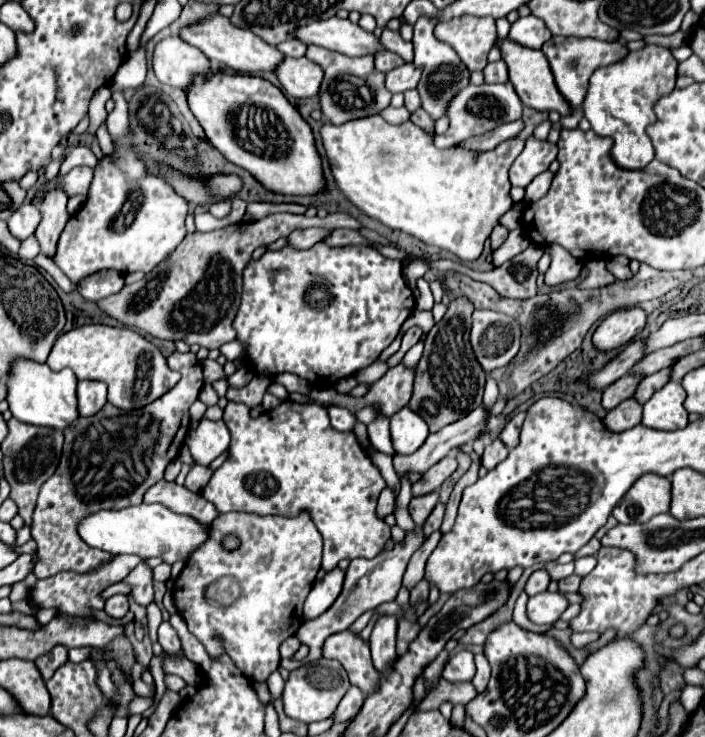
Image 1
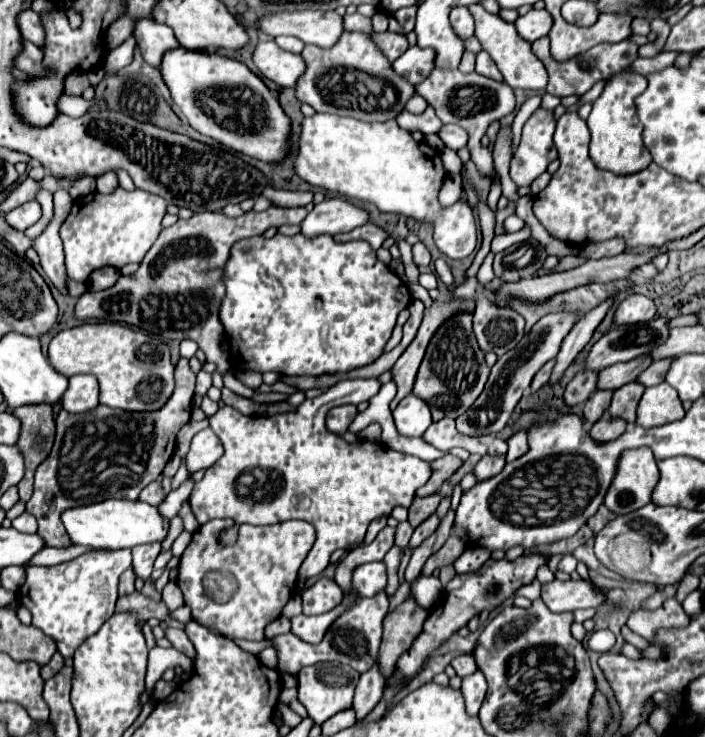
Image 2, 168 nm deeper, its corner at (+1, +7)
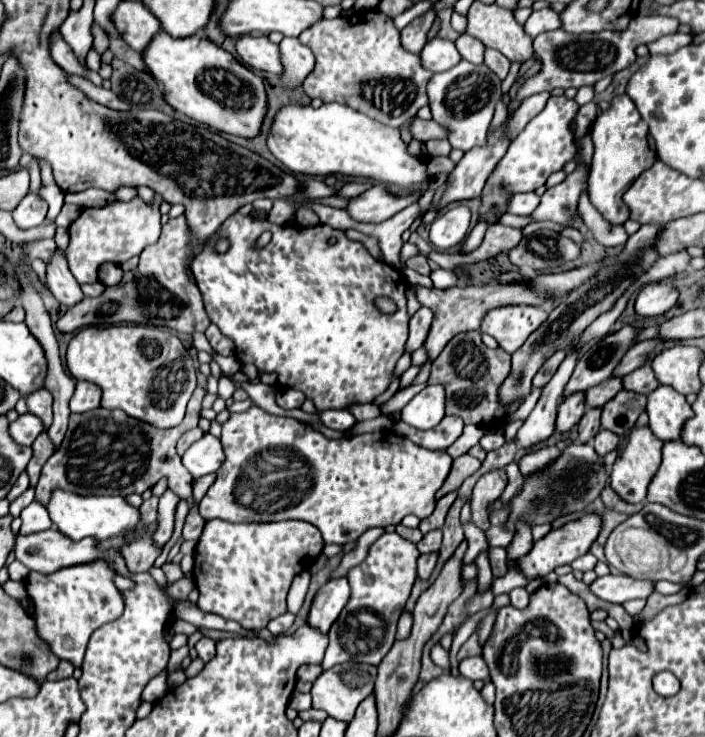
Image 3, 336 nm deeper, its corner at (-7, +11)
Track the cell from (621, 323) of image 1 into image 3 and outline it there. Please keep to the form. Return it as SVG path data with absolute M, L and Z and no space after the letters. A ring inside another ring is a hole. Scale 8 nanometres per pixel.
M672 281L666 283L648 283L640 289L636 297L636 313L640 317L658 317L674 307L678 301L678 291Z

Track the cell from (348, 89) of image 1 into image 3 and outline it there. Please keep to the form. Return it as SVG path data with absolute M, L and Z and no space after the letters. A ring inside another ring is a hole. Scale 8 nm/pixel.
M374 9L374 11L362 11L362 15L356 13L350 17L324 19L320 21L320 25L312 25L312 29L306 29L300 35L300 41L312 49L316 59L314 69L302 83L302 89L310 99L318 97L324 103L348 105L390 127L402 127L418 113L420 107L428 105L426 85L432 79L432 73L428 73L420 65L418 55L412 55L402 49L400 31L392 25L392 19L386 17L382 11Z

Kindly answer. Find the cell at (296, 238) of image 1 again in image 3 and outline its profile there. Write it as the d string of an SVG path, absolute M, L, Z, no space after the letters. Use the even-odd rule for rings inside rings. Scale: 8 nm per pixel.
M376 185L372 189L364 191L362 195L350 199L346 205L346 211L354 221L382 223L382 221L390 219L396 211L418 201L420 195L422 193L414 191L410 197L392 197L390 193L386 193L384 185Z

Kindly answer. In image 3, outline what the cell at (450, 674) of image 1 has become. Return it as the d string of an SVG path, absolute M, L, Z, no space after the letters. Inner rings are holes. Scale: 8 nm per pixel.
M466 657L464 661L460 661L458 665L460 673L472 681L476 679L488 679L488 667L484 663L482 657Z

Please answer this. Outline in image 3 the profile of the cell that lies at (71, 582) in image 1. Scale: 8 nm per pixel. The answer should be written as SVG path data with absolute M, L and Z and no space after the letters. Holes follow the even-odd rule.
M92 561L92 563L70 565L70 567L58 569L58 571L48 573L48 575L38 573L38 571L32 571L28 575L26 591L28 591L28 597L34 603L36 629L40 633L40 637L44 637L44 641L52 647L52 651L60 659L68 659L68 661L72 661L72 665L80 665L90 635L98 627L102 627L104 623L116 621L122 615L122 611L124 611L124 597L122 597L122 591L114 585L114 577L116 577L116 571L106 561Z

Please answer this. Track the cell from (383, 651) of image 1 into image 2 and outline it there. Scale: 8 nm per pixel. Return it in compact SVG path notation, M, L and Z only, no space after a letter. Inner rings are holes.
M374 665L368 673L364 673L356 685L354 695L354 711L356 719L362 721L382 699L384 693L384 677L378 671L378 665Z

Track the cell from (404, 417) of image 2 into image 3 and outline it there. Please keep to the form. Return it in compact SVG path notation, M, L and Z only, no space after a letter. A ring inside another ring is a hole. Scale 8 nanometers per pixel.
M428 385L402 409L400 419L416 429L432 429L444 417L444 387Z

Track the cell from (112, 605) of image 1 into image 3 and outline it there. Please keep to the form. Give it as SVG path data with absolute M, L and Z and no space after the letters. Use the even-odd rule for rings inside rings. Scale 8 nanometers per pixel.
M144 537L144 539L136 539L128 545L124 545L122 555L124 555L128 571L132 575L136 575L136 573L148 571L154 565L156 557L160 555L160 549L154 547L154 541L150 537Z

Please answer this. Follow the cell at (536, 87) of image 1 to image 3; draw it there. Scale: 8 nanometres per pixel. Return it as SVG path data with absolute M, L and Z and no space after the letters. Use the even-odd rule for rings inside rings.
M474 1L468 11L468 35L480 39L486 47L498 49L512 63L536 59L532 39L524 33L522 25L516 23L514 13L498 5Z

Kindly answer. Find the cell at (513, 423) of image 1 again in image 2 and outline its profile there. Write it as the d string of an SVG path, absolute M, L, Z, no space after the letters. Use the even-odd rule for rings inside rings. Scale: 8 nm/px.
M520 431L516 435L512 435L508 439L508 455L506 461L516 461L518 457L522 457L528 451L528 441L526 441L526 433Z

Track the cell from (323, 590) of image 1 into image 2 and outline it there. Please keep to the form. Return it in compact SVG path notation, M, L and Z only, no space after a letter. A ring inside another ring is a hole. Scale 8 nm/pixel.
M318 579L312 587L302 591L302 607L304 615L322 615L332 611L336 605L342 603L342 589L334 579Z

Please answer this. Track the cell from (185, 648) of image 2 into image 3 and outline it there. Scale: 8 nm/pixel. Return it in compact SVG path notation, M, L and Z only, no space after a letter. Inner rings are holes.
M202 637L202 639L196 643L196 651L198 651L198 657L200 657L204 663L208 663L208 661L214 657L214 653L216 653L214 641L208 639L208 637Z

